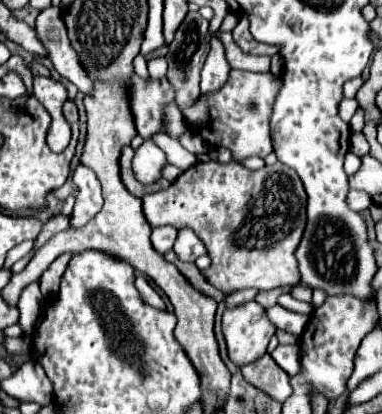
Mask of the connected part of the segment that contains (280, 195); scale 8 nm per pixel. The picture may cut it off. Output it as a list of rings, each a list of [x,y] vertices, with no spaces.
[[[197,162],[185,174],[181,174],[167,190],[145,196],[145,220],[151,228],[173,226],[173,228],[191,228],[205,244],[211,258],[211,266],[203,270],[211,286],[233,294],[243,288],[271,290],[281,286],[299,284],[295,248],[299,246],[303,228],[305,228],[305,206],[307,194],[297,172],[281,162],[265,166],[261,170],[247,170],[239,162]]]

